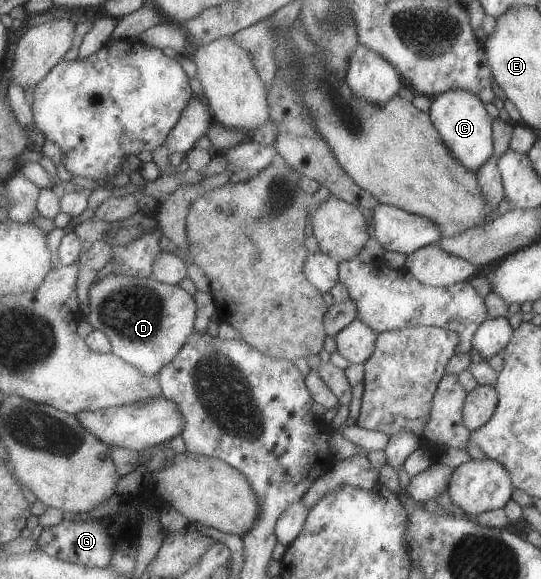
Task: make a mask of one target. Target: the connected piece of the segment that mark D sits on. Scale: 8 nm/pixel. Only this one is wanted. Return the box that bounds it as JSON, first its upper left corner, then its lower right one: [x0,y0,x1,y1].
[88,272,200,377]

